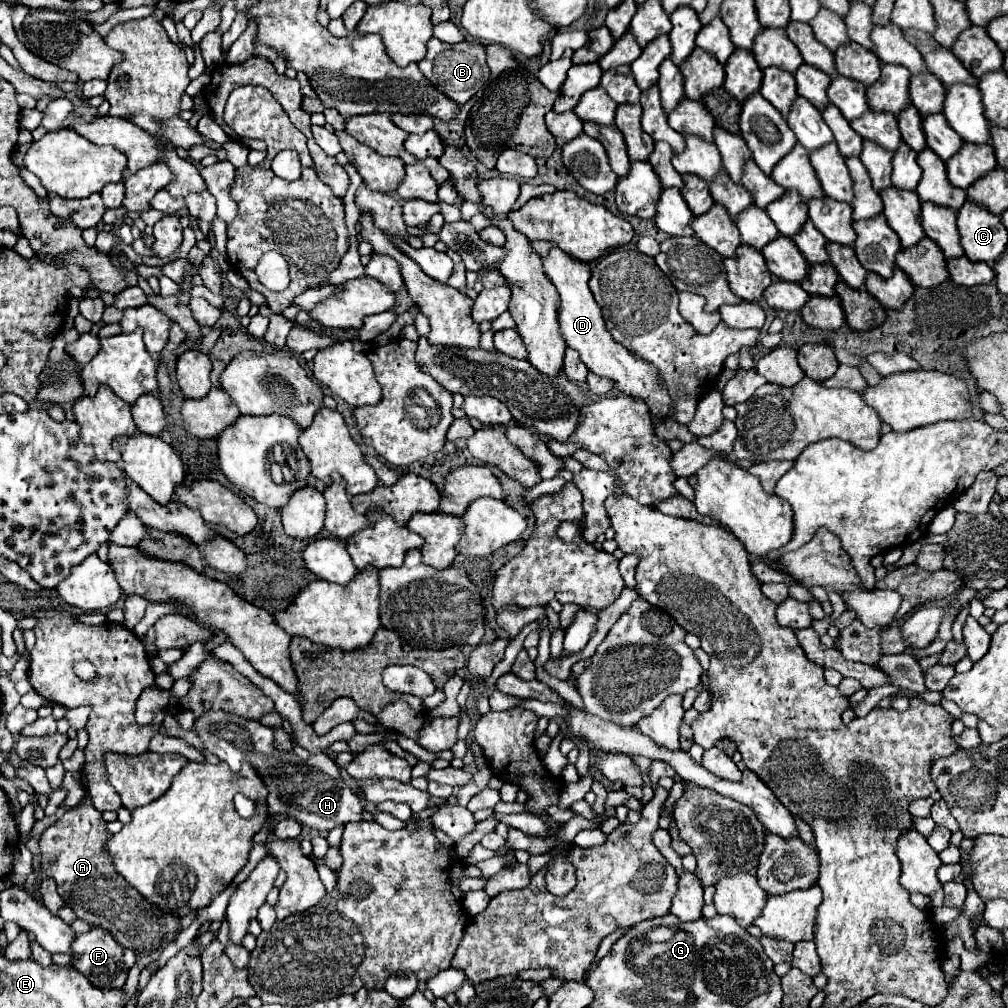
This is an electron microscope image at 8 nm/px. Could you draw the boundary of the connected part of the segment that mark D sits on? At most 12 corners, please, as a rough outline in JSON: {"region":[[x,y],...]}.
{"region":[[557,244],[543,260],[561,296],[565,344],[591,372],[667,420],[657,370],[615,342],[587,284],[589,264]]}

